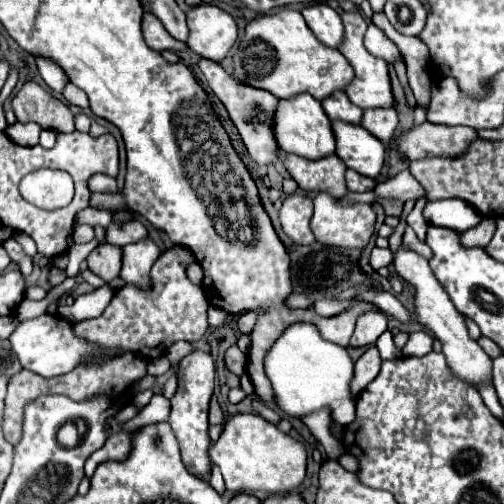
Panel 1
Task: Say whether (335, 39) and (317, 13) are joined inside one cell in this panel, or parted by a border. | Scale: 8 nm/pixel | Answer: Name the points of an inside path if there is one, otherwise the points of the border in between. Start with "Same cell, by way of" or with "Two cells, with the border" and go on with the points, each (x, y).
Same cell, by way of (332, 40), (321, 25)

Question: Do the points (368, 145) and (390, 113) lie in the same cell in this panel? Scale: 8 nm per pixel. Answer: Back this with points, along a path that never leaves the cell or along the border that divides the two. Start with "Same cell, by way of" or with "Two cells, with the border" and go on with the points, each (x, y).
Two cells, with the border (360, 125), (370, 132), (371, 135), (376, 136), (388, 148)

